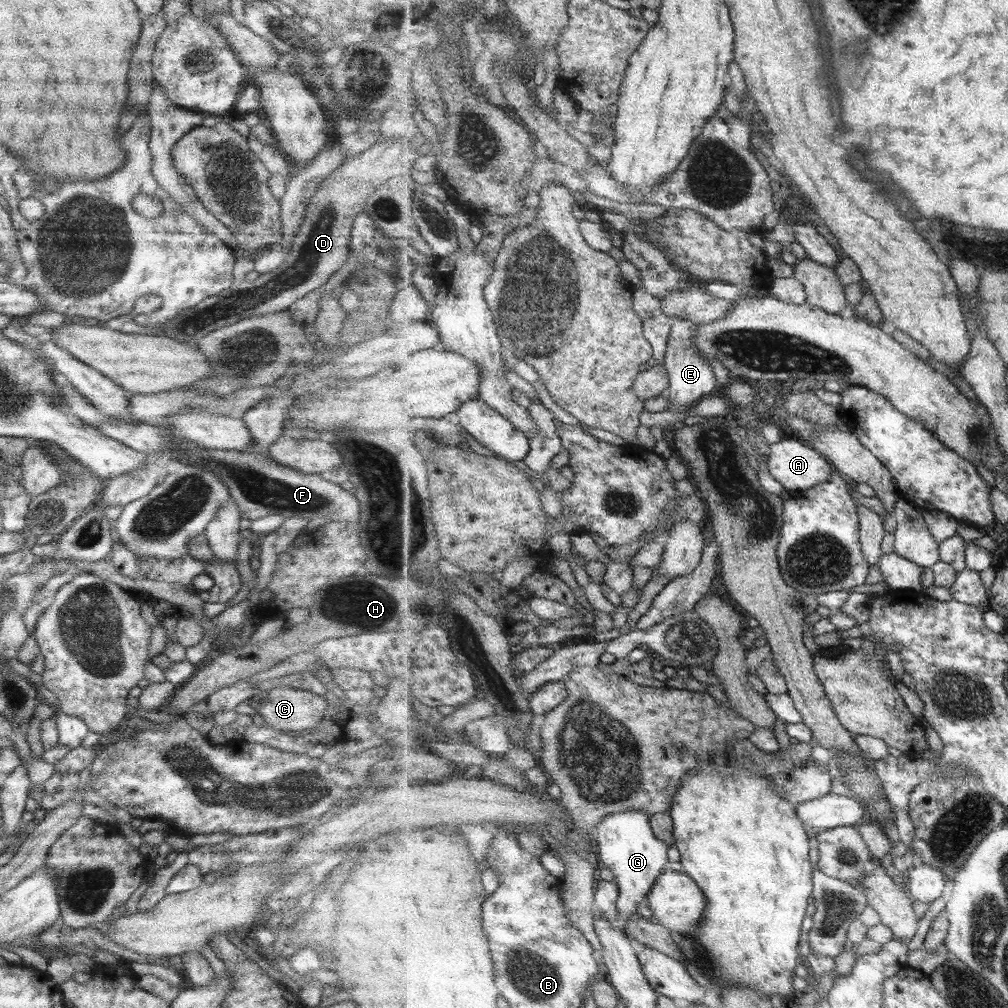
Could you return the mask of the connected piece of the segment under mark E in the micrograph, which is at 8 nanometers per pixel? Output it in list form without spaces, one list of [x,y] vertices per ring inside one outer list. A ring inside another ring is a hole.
[[[679,317],[673,318],[673,330],[664,356],[664,366],[670,378],[670,387],[665,393],[671,403],[670,410],[687,408],[691,402],[719,392],[718,378],[711,368],[711,363],[696,349],[695,331],[697,331],[696,322]]]

